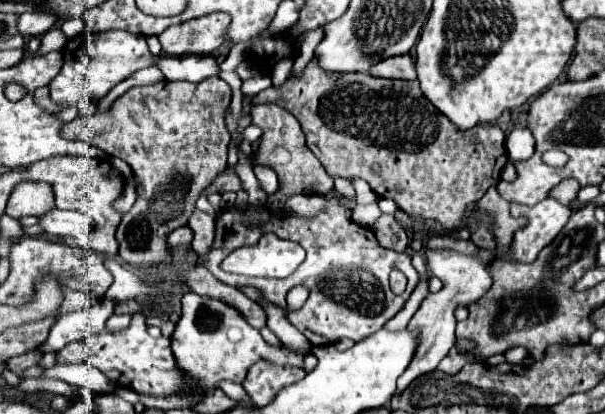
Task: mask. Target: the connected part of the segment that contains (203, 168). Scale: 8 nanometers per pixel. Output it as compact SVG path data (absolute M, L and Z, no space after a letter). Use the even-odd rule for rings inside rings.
M206 78L198 84L190 84L190 82L156 82L150 86L136 86L130 88L128 92L124 92L122 96L118 96L114 100L114 104L110 106L110 110L106 112L96 112L94 116L78 116L72 122L64 124L62 128L62 136L66 136L68 140L80 138L90 146L102 148L104 152L108 152L110 156L122 158L124 162L130 164L132 172L138 178L138 200L132 206L132 210L122 218L116 238L120 242L120 258L140 266L146 274L148 280L180 280L186 282L190 286L190 290L194 290L200 296L208 296L208 298L216 298L232 308L236 308L250 326L254 328L262 328L266 326L266 312L262 310L262 306L254 300L250 300L248 296L244 296L240 290L230 288L218 280L214 280L214 276L210 276L210 272L206 272L206 268L202 266L188 266L186 270L160 270L156 266L156 262L162 262L166 258L166 236L188 224L188 218L194 210L194 204L198 200L200 188L206 188L206 184L210 184L210 180L214 180L214 176L218 172L222 172L222 168L226 168L226 160L228 160L228 142L230 142L230 134L224 126L224 112L228 108L232 100L232 88L220 80L220 78ZM170 196L170 206L168 202L164 202L164 210L162 210L162 202L160 198Z

